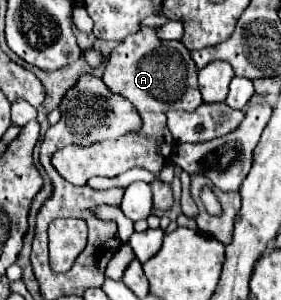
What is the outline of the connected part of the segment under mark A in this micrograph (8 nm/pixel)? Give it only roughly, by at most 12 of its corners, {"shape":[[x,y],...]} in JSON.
{"shape":[[154,28],[108,58],[104,84],[142,118],[138,134],[60,148],[70,184],[134,166],[158,176],[168,110],[200,106],[198,70]]}

